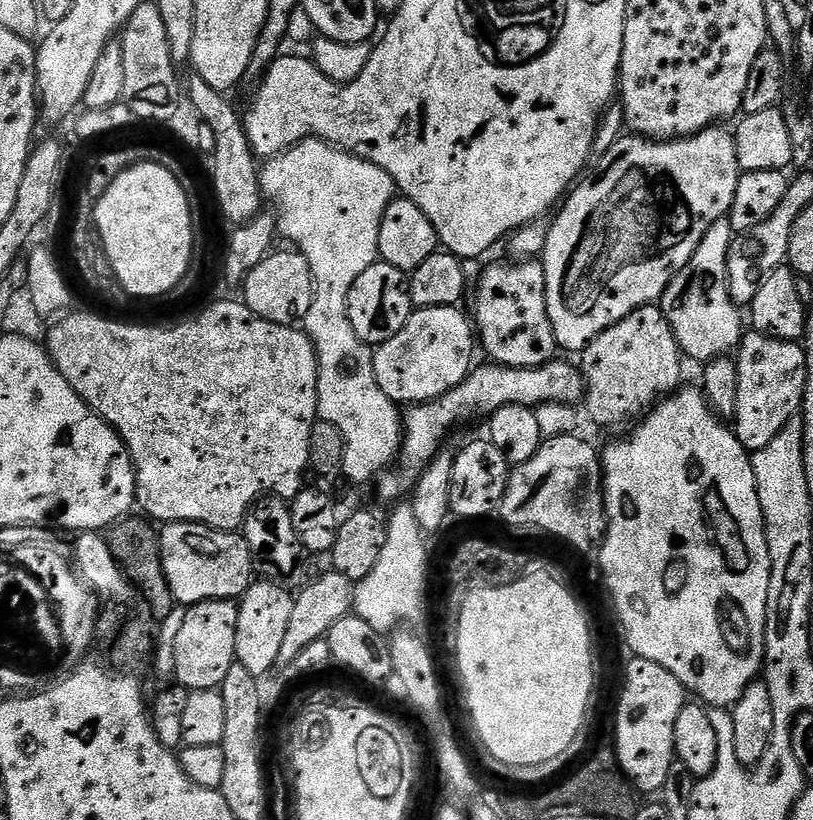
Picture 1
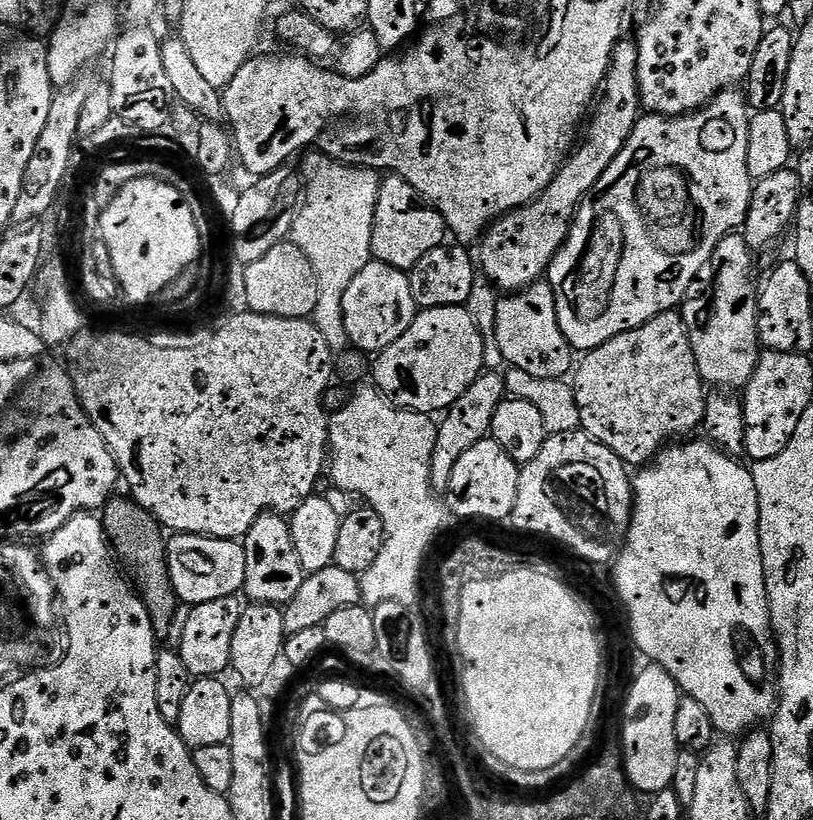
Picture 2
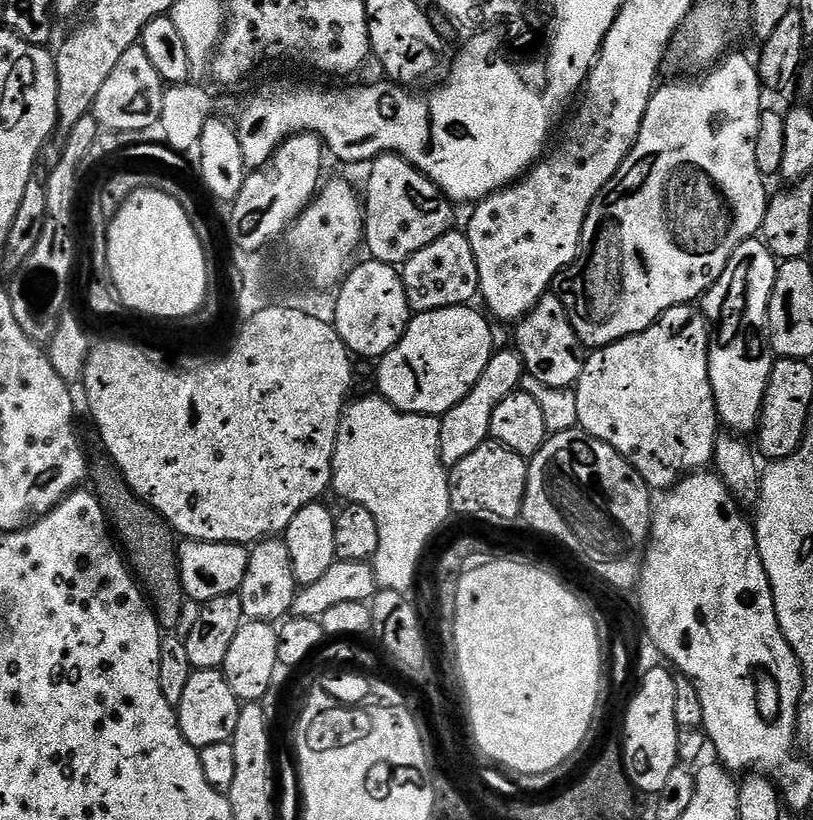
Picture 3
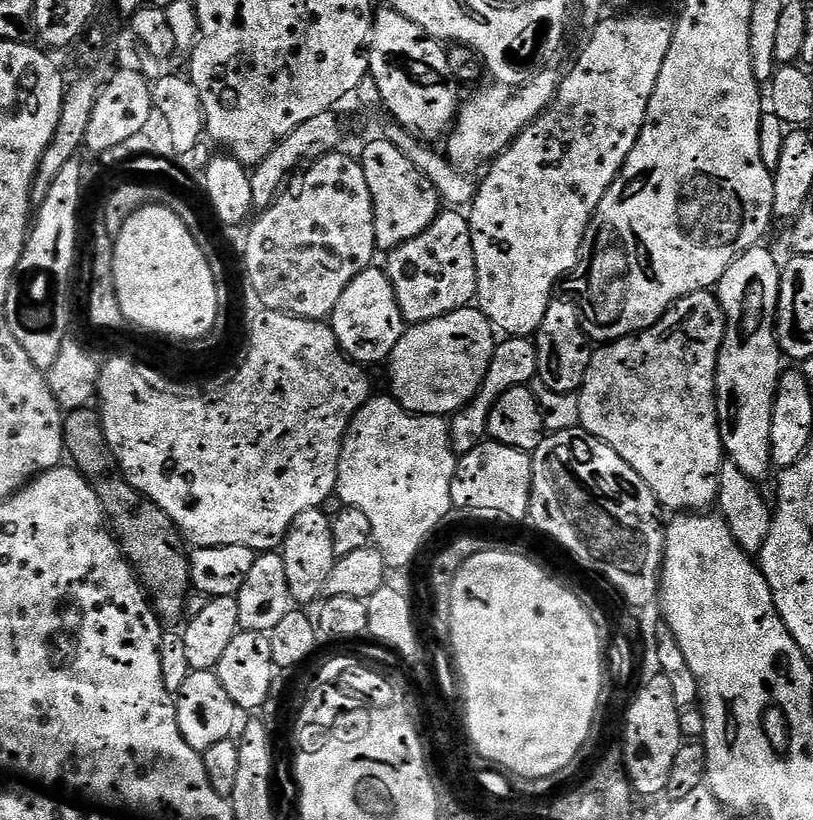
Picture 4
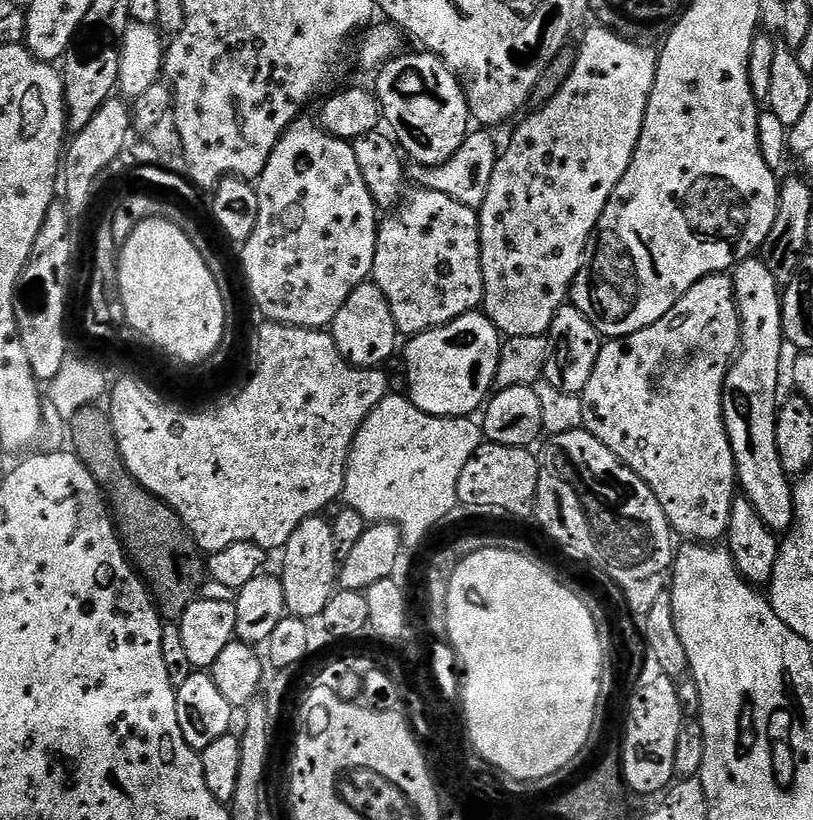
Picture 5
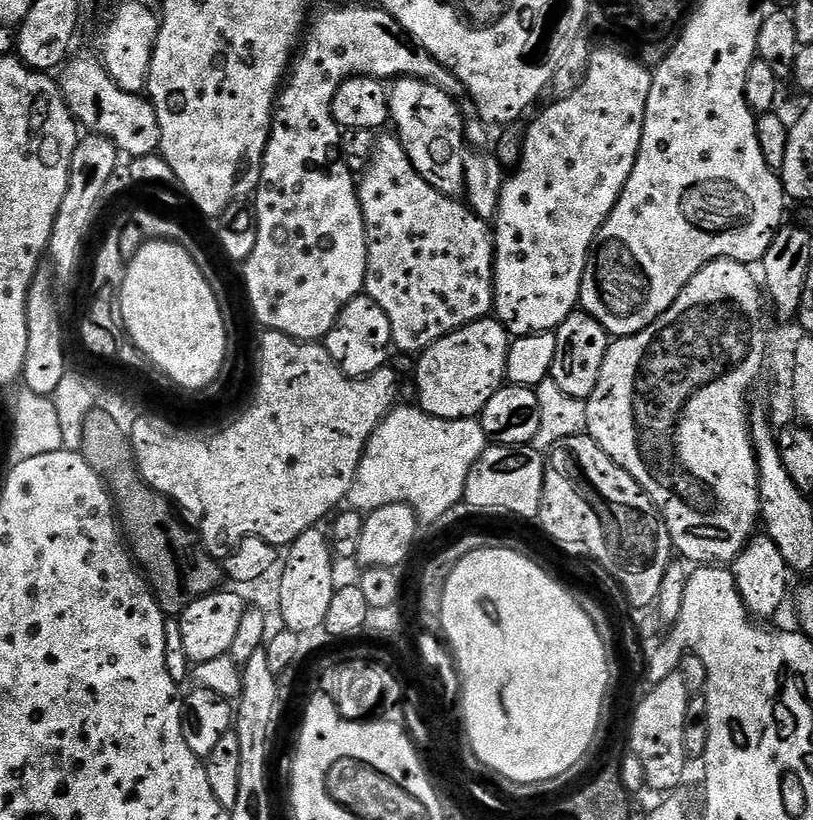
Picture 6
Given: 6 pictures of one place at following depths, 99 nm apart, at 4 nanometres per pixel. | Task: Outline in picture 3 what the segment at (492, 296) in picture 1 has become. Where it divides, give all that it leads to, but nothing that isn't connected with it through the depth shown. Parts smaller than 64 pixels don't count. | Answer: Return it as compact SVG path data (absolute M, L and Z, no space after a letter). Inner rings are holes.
M554 294L543 296L515 328L514 347L522 358L525 373L538 378L538 382L546 382L546 386L572 388L584 369L586 352L559 298Z

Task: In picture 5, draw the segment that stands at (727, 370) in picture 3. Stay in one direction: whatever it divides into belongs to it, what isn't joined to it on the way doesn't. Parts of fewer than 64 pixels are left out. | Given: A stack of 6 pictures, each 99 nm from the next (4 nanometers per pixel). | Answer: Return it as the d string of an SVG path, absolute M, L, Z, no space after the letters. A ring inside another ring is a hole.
M749 258L736 265L731 273L732 285L736 291L736 305L740 314L740 351L735 360L732 362L732 369L728 371L728 377L724 383L724 425L726 426L726 434L730 438L730 446L734 450L734 462L736 463L736 479L738 481L739 491L750 502L750 506L754 506L754 510L758 510L758 518L762 518L762 522L766 522L766 526L777 534L784 534L792 527L792 523L796 521L794 508L794 494L792 493L794 484L786 474L786 470L782 470L782 462L778 458L778 438L776 437L776 414L778 411L778 399L776 395L780 392L780 359L784 356L784 348L786 349L786 341L784 338L784 327L782 326L782 299L781 285L777 284L774 274L770 274L770 270L764 264L763 259Z

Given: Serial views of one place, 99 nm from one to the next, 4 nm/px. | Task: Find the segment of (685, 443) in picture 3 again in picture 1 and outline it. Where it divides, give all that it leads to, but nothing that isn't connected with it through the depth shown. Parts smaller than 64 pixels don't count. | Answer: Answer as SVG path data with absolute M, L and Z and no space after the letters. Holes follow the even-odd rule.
M656 304L634 310L584 347L578 364L586 385L588 416L600 428L620 428L639 421L657 402L681 387L680 344Z

